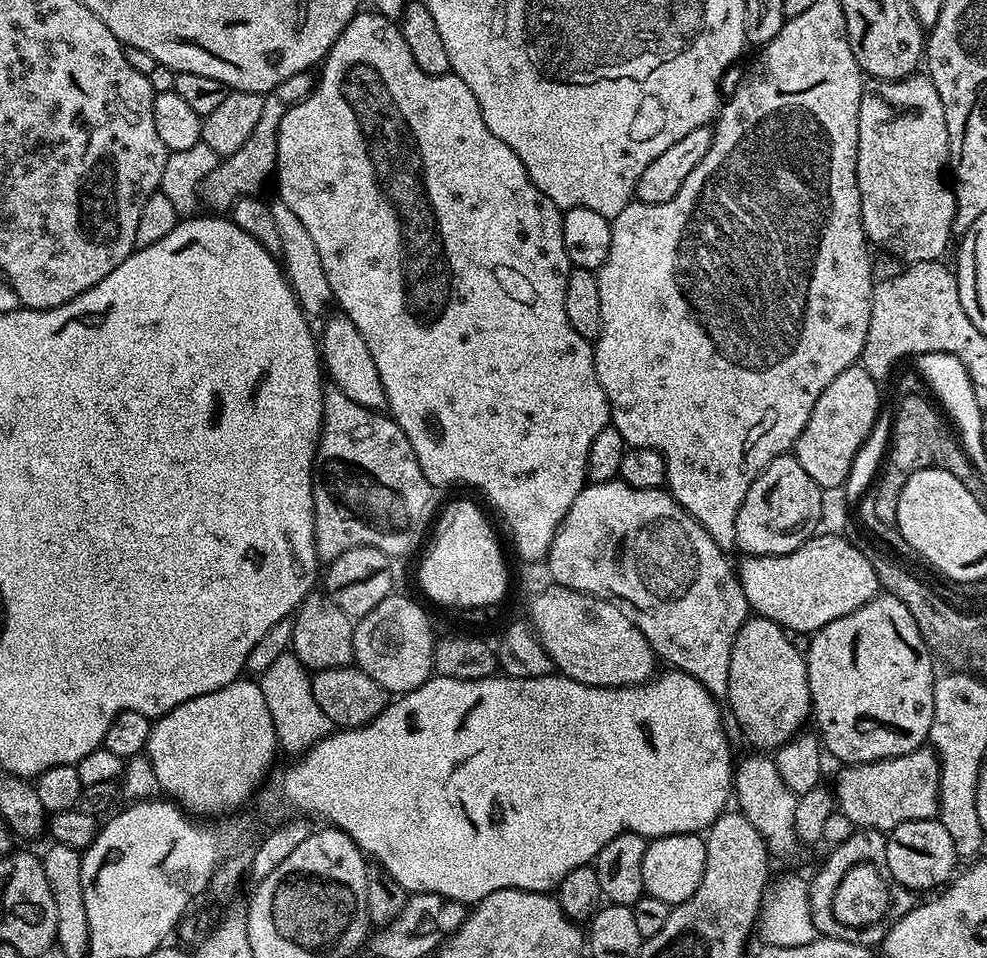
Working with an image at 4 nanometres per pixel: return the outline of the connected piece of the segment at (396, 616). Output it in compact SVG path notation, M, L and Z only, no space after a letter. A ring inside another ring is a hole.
M387 596L370 614L359 617L352 629L354 634L355 667L360 668L389 694L403 694L422 686L433 675L432 624L420 604L408 596Z

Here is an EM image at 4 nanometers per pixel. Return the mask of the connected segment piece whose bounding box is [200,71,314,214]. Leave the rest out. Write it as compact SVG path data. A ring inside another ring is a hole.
M311 71L299 72L286 82L274 86L264 96L262 114L258 117L258 126L254 126L254 134L246 138L244 145L234 154L223 157L216 169L200 183L200 199L205 209L220 214L231 209L232 203L243 196L255 196L264 183L271 181L276 175L276 135L280 129L286 110L293 104L302 102L309 96L314 87L314 76Z

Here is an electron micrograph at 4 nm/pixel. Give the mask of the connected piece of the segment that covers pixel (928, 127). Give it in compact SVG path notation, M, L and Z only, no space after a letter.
M913 74L904 80L873 80L869 79L864 85L864 93L862 94L862 102L858 106L858 158L856 159L856 177L858 178L858 190L860 191L860 201L862 202L862 222L864 223L864 234L868 237L873 245L876 244L880 248L885 248L892 256L897 256L898 259L904 260L908 264L914 262L926 262L927 260L940 260L943 257L943 252L947 250L948 243L954 240L954 233L952 230L952 223L954 222L954 214L956 213L956 193L944 181L944 172L946 176L946 169L949 167L950 157L948 155L948 135L946 134L946 114L942 114L942 98L938 98L938 90L934 90L934 82L928 79L924 74Z

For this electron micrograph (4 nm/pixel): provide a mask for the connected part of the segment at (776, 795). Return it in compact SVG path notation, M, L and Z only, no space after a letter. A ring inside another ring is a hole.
M752 754L744 761L737 763L734 768L734 800L738 803L739 811L762 834L769 853L773 857L784 856L798 848L796 831L794 830L794 806L796 793L778 778L778 766L775 759L768 754Z

